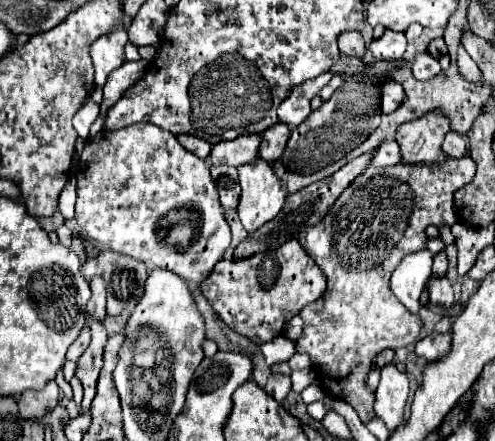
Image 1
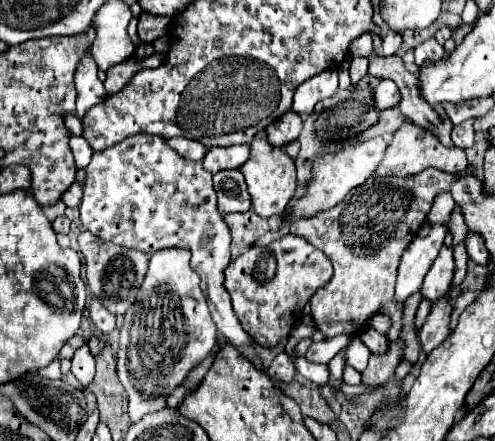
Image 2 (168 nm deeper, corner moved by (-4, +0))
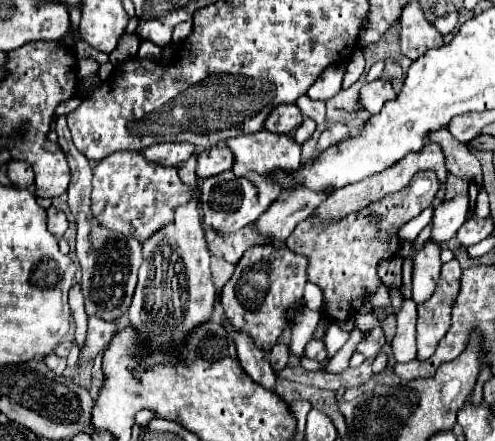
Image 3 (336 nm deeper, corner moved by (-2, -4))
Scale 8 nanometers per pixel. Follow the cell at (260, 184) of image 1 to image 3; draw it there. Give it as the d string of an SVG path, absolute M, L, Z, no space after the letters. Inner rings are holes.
M261 129L249 135L237 135L219 143L235 155L233 173L237 177L247 175L249 171L271 173L273 169L297 169L301 161L301 145L293 135L271 133Z

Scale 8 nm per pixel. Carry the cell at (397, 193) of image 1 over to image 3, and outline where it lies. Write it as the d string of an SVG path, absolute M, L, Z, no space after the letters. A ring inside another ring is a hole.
M419 171L399 193L383 197L339 223L323 223L317 217L309 217L295 227L285 245L309 259L307 277L323 289L325 313L329 317L335 321L341 319L341 309L351 309L351 299L367 299L381 285L381 279L377 277L377 263L397 255L401 247L401 239L397 237L399 227L417 217L423 209L431 207L439 187L441 183L433 171Z

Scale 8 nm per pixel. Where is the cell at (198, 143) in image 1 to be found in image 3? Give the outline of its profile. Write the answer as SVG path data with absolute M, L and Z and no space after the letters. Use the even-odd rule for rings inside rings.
M163 143L163 145L151 145L151 149L143 149L141 153L143 157L147 157L147 161L177 167L179 163L187 161L187 157L191 157L193 151L195 145L189 143Z

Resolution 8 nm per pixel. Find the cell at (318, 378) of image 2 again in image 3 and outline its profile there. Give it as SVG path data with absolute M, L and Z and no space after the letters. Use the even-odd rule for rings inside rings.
M303 307L297 317L293 319L293 339L291 339L291 345L289 349L297 355L297 357L303 357L303 349L307 345L307 341L313 337L315 329L317 329L317 323L319 323L321 315Z

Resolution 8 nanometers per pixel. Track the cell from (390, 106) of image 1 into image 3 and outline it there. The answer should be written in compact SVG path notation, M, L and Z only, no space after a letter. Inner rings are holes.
M377 79L373 83L367 83L363 85L361 93L359 93L359 101L361 105L369 111L369 113L379 113L383 109L383 105L393 99L397 93L395 93L395 87L391 81L387 79Z

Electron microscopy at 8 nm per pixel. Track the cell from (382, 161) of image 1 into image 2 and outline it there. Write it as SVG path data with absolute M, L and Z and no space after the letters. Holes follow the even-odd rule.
M375 137L365 143L345 147L341 151L337 151L335 155L325 155L325 157L315 159L313 179L307 187L307 193L303 197L291 201L291 205L285 211L285 215L289 215L287 221L311 217L317 211L325 211L325 209L331 209L333 205L337 205L351 189L355 189L357 185L361 185L365 179L371 177L371 173L377 169L377 165L381 165L381 161L385 157L385 149L387 149L387 141L383 137Z

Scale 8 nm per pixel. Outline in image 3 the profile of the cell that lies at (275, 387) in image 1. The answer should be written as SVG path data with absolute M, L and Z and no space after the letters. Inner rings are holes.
M277 343L277 345L269 351L271 367L273 367L277 373L287 365L287 357L289 357L289 347L283 345L283 343Z

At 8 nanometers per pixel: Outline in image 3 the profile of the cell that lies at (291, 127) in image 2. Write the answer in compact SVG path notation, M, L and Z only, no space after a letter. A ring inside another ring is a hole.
M277 105L265 119L265 127L273 133L291 133L303 121L303 115L297 105Z

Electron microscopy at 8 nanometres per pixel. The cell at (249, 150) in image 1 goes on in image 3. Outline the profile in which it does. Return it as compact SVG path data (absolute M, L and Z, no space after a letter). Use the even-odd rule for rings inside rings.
M227 147L205 149L197 157L197 177L207 179L211 175L217 175L217 173L231 169L231 165L233 165L233 155Z

